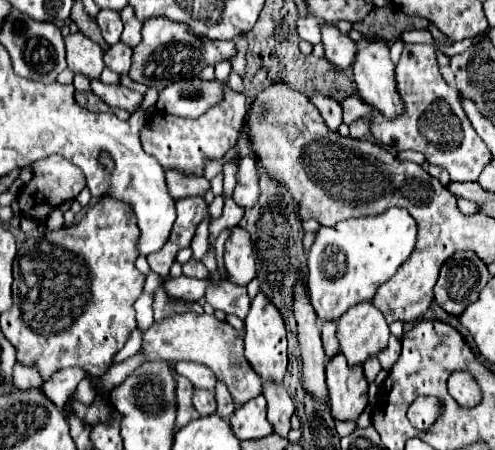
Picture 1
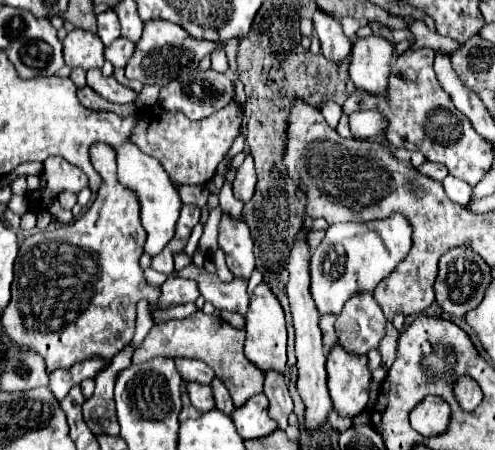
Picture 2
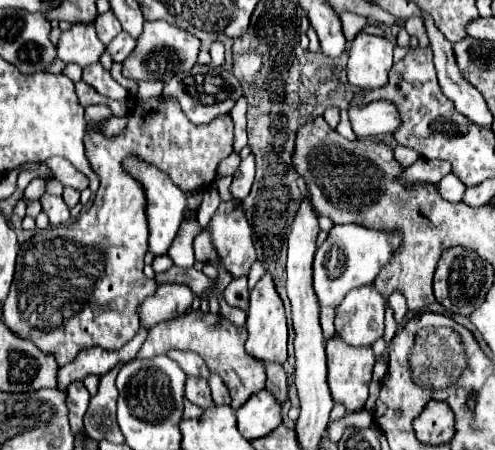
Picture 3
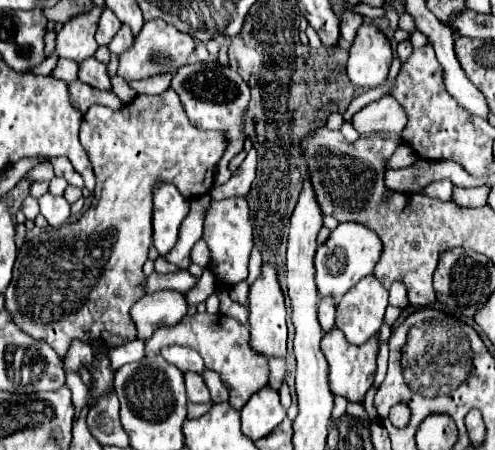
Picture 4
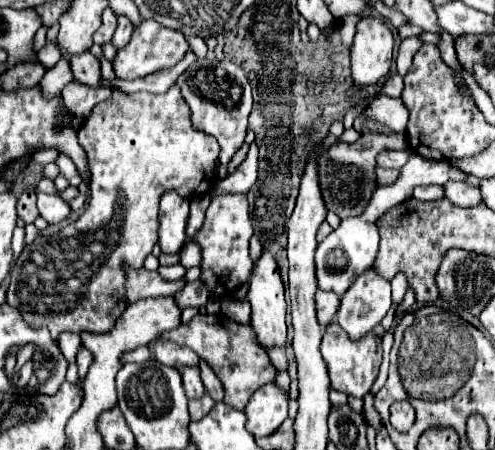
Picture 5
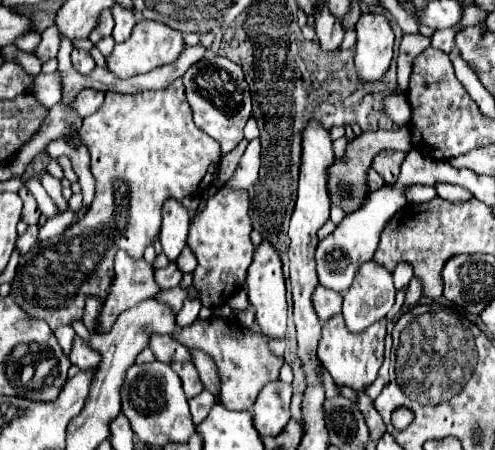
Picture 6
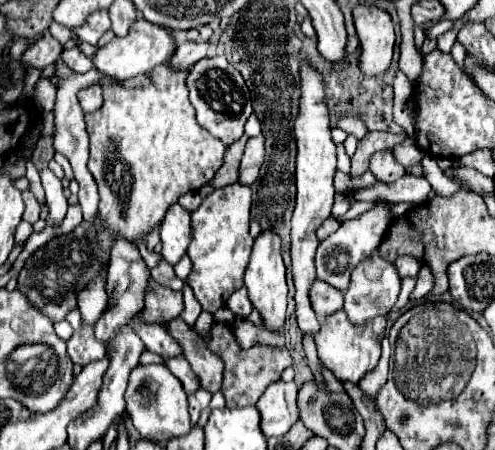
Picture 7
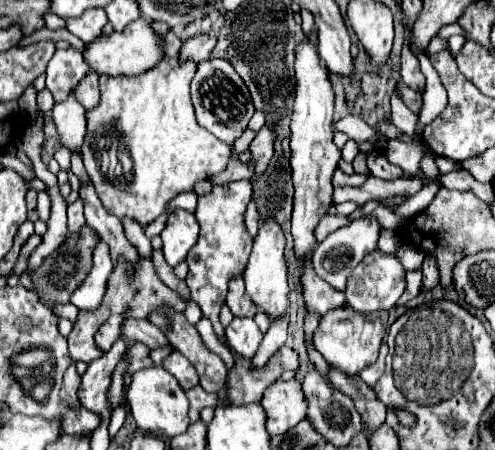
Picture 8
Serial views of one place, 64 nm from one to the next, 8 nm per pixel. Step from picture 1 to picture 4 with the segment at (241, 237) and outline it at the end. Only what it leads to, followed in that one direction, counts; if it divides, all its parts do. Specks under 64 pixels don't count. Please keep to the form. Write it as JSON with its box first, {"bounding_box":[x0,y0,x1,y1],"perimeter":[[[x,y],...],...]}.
{"bounding_box":[202,196,254,288],"perimeter":[[[242,196],[226,198],[220,202],[212,202],[204,220],[202,240],[210,248],[210,270],[216,278],[216,284],[222,288],[232,288],[234,284],[246,280],[248,276],[248,258],[254,246],[252,242],[252,224],[248,216],[248,202]]]}

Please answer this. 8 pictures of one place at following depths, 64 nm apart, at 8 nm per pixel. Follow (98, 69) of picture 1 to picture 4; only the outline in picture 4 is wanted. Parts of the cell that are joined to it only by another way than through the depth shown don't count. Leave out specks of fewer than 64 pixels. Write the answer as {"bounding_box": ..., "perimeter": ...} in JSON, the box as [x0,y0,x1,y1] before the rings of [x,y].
{"bounding_box":[56,4,102,62],"perimeter":[[[92,4],[88,12],[82,12],[80,16],[66,20],[62,30],[56,34],[56,54],[60,58],[70,58],[74,62],[82,62],[84,58],[94,56],[98,48],[94,34],[98,28],[100,14],[102,8]]]}

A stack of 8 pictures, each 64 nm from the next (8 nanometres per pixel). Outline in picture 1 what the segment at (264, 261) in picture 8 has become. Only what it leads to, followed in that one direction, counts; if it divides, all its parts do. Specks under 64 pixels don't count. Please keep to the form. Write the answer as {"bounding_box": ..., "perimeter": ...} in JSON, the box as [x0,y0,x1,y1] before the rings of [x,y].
{"bounding_box":[244,292,288,382],"perimeter":[[[258,292],[256,298],[250,304],[250,312],[244,320],[246,324],[246,360],[252,364],[252,368],[260,374],[262,380],[274,380],[274,382],[282,382],[286,376],[286,366],[288,366],[288,358],[286,358],[286,328],[284,328],[284,320],[278,312],[278,308],[264,296],[264,292]]]}

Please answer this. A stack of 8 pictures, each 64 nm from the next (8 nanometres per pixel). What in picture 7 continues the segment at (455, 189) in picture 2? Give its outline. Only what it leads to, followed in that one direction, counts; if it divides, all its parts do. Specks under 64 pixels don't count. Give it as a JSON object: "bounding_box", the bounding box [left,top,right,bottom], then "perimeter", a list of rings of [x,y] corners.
{"bounding_box":[352,174,430,202],"perimeter":[[[406,174],[392,184],[376,182],[368,188],[352,192],[354,202],[360,200],[384,200],[384,202],[424,202],[430,192],[430,184],[422,176]]]}

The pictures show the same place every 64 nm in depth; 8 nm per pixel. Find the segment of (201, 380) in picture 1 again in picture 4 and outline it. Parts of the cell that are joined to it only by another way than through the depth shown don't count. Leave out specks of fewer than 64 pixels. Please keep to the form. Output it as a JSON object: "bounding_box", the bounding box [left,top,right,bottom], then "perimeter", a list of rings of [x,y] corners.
{"bounding_box":[160,346,204,372],"perimeter":[[[168,346],[160,350],[160,356],[164,360],[168,360],[168,364],[174,364],[176,368],[180,368],[182,372],[192,370],[192,372],[202,372],[204,370],[204,360],[202,356],[198,356],[192,348],[184,348],[184,346]]]}

